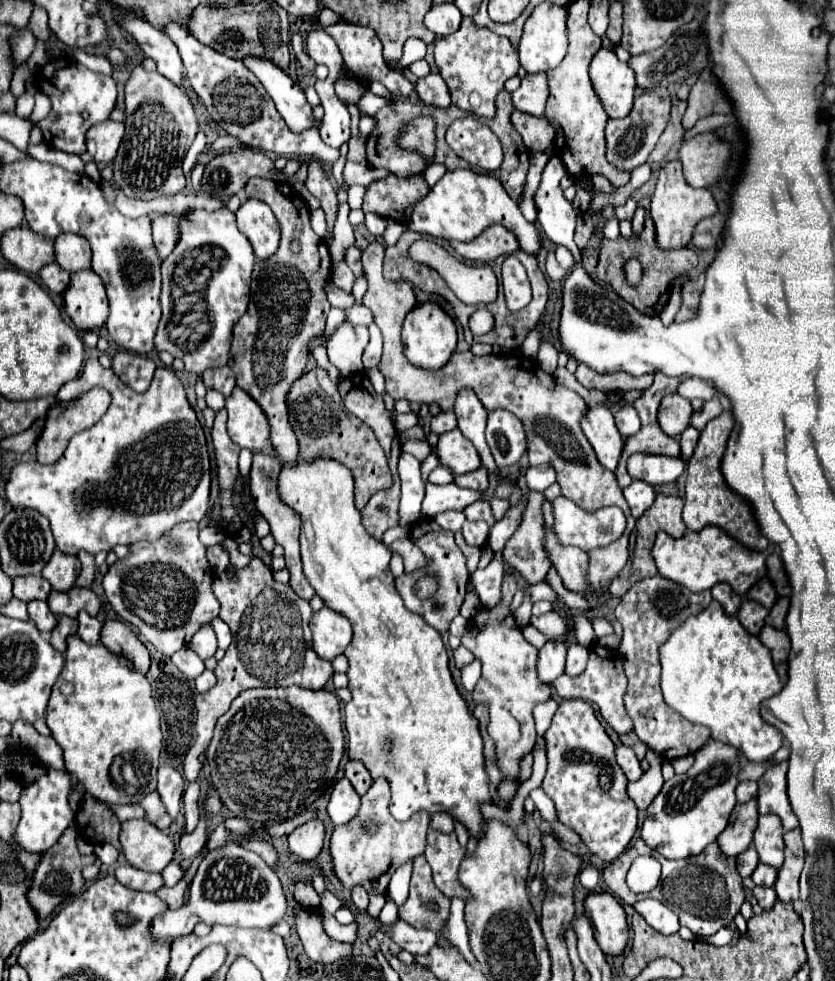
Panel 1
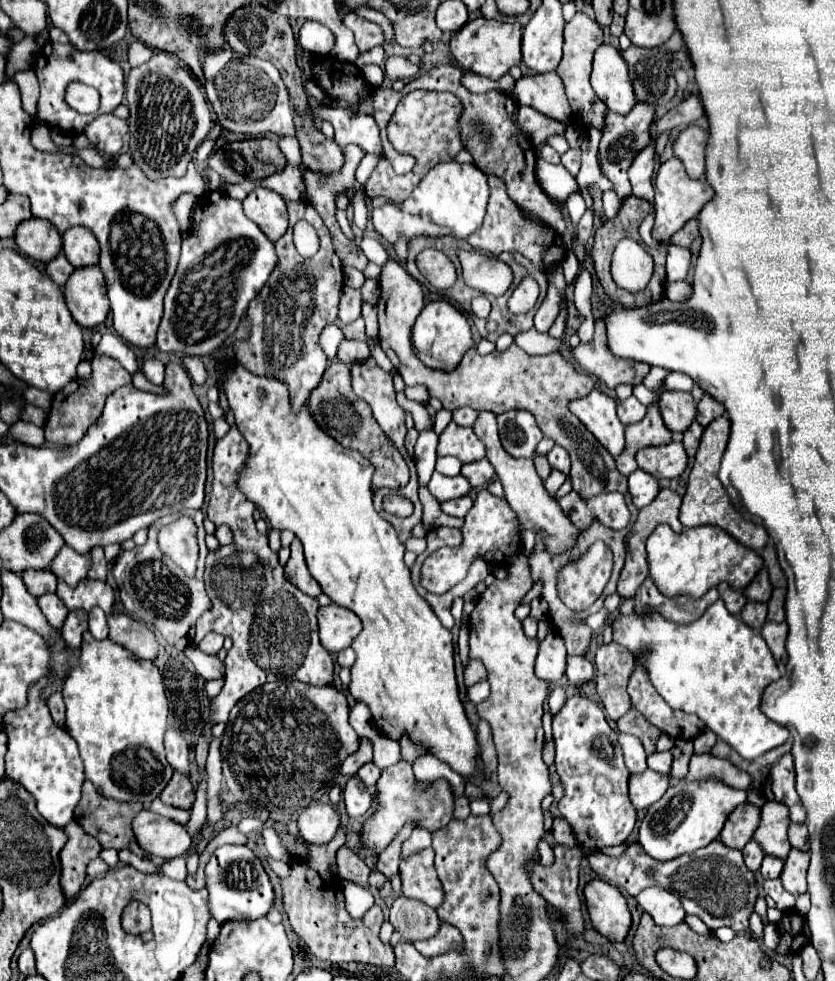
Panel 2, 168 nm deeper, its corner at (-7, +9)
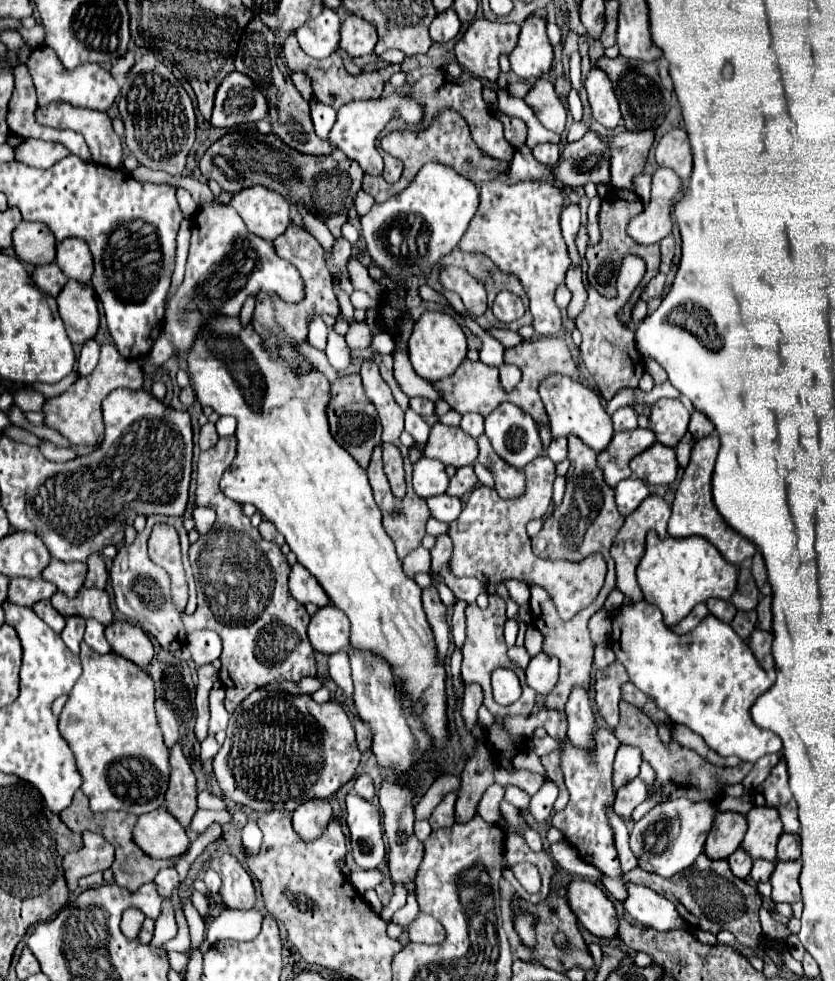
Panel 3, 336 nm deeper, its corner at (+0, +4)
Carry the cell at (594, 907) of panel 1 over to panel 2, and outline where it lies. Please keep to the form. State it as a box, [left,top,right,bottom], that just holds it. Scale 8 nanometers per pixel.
[583,878,631,942]

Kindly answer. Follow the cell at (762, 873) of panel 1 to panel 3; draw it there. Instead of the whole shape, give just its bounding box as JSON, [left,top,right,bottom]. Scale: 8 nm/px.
[750,859,774,883]

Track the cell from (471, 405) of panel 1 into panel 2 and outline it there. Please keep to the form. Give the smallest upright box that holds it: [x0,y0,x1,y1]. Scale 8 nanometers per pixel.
[473,412,577,554]

